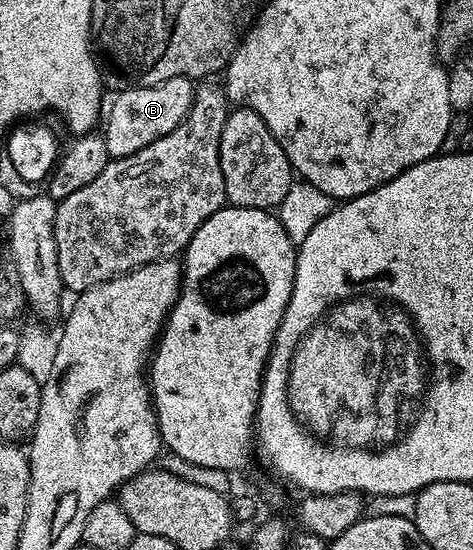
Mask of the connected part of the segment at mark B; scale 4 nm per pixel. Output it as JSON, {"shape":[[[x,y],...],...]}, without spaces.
{"shape":[[[177,77],[164,83],[156,83],[152,87],[136,87],[115,92],[114,102],[111,105],[109,102],[108,112],[104,117],[108,155],[112,159],[136,155],[136,151],[144,151],[148,143],[176,131],[176,127],[180,127],[192,107],[195,88],[195,82],[191,78]]]}

